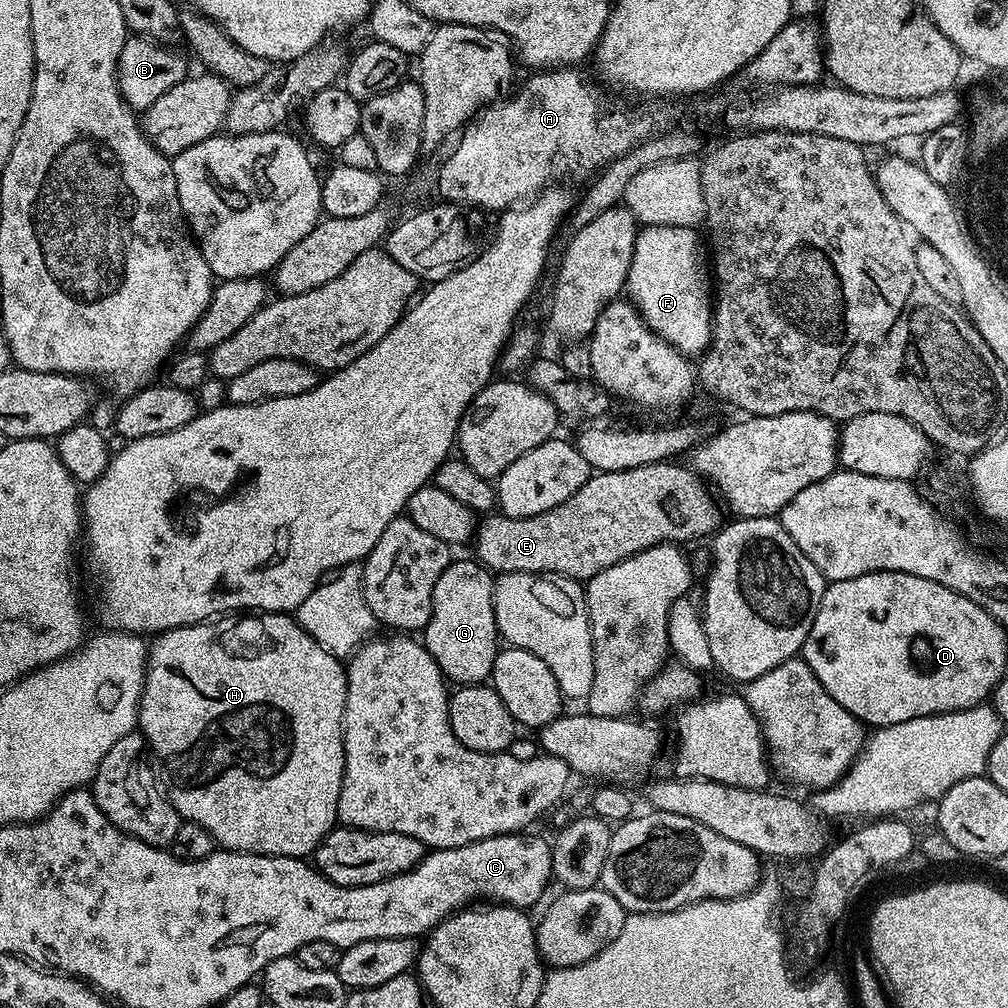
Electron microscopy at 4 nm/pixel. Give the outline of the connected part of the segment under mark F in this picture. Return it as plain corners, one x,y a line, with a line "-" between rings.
649,224
641,227
636,233
634,258
628,271
627,295
635,304
640,316
670,346
674,346
684,356
699,358
703,356
708,343
712,341
712,313
714,311
714,288
710,283
710,264
706,259
706,248
700,245
696,237
696,228
682,226
654,226

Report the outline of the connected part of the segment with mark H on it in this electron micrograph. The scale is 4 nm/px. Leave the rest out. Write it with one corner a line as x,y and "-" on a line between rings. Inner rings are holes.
265,612
263,614
244,614
239,618
216,618
211,622
202,624
191,624
185,628
172,628
169,632
159,633
155,637
156,641
151,641
148,649
148,667
144,669
144,693
140,695
140,715
138,717
138,728
142,733
147,747
152,748
154,755
160,759
160,768
158,772
159,779
162,781
162,791
167,796
168,801
178,810
181,821
189,820
198,822
202,830
210,830
210,834
215,838
217,845
221,849
230,852
249,852
259,856
299,856
308,858
315,853
317,846
323,842
325,836
337,827
338,824
338,798
342,790
344,781
344,707
346,706
346,690
348,689
348,673
341,657
330,654
302,626
297,622
295,615
282,612

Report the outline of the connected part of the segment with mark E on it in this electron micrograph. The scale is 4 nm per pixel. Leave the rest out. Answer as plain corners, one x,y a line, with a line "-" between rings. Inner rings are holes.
653,463
617,472
597,471
577,492
570,494
562,506
554,506
554,510
546,510
530,518
515,520
503,514
485,515
476,525
475,559
493,574
543,572
587,582
594,578
594,574
657,544
675,545
680,540
711,537
722,524
721,505
715,495
712,497
704,489
705,481
691,467
682,468
676,463

